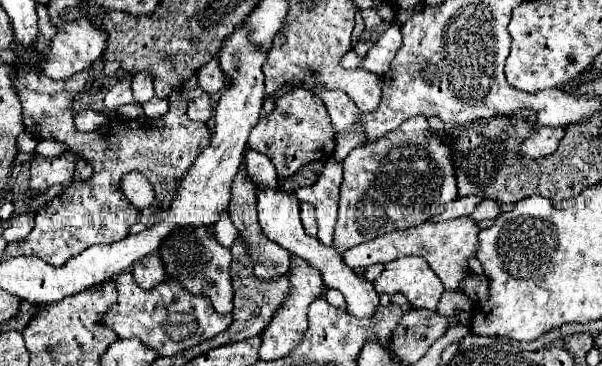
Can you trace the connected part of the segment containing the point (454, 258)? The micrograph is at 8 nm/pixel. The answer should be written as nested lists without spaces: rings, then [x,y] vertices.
[[[469,217],[449,219],[443,223],[431,223],[425,221],[413,229],[403,229],[397,233],[387,233],[385,237],[377,237],[373,241],[367,241],[363,245],[357,245],[349,249],[349,253],[343,253],[343,261],[355,269],[355,267],[369,267],[373,263],[389,263],[403,255],[417,255],[423,257],[429,267],[437,273],[437,277],[443,281],[445,289],[457,289],[459,281],[467,273],[467,259],[475,255],[477,251],[477,233],[479,227]]]

